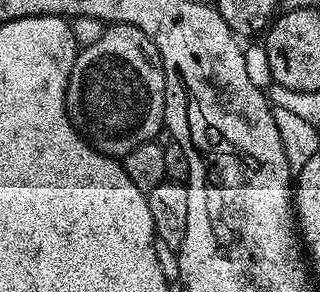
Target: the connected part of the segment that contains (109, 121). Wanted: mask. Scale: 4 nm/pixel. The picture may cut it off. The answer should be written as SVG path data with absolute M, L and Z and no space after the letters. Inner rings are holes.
M130 24L106 27L100 38L78 51L69 75L65 109L78 132L104 156L123 158L135 150L135 146L156 141L165 128L165 71L155 42Z

